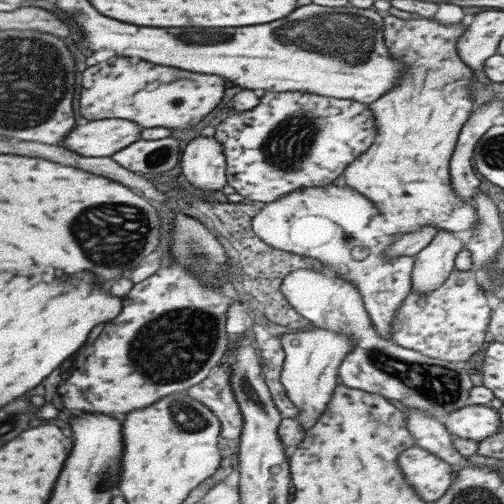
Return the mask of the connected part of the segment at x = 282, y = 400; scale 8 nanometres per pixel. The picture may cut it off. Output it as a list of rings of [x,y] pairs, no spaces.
[[[271,336],[263,346],[261,346],[261,356],[265,360],[265,386],[269,388],[271,400],[279,414],[287,418],[299,416],[299,408],[289,400],[285,388],[281,386],[281,372],[283,372],[283,362],[285,362],[285,350],[281,348],[281,336]]]

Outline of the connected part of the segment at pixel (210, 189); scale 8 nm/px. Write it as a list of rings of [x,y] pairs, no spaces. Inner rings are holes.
[[[199,136],[191,140],[179,156],[179,164],[181,176],[185,176],[185,180],[195,190],[213,194],[227,186],[225,156],[221,144],[215,142],[215,138]]]

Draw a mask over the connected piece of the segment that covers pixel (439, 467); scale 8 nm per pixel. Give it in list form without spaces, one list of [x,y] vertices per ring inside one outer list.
[[[409,448],[397,456],[405,482],[423,502],[437,502],[451,486],[453,472],[447,462],[423,448]]]

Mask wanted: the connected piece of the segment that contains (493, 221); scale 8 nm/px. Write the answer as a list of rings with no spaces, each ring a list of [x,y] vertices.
[[[479,188],[471,196],[471,200],[477,222],[471,228],[471,240],[467,242],[467,250],[471,252],[473,268],[479,270],[481,266],[489,264],[503,246],[503,224],[497,212],[497,204],[487,194],[479,192]]]

